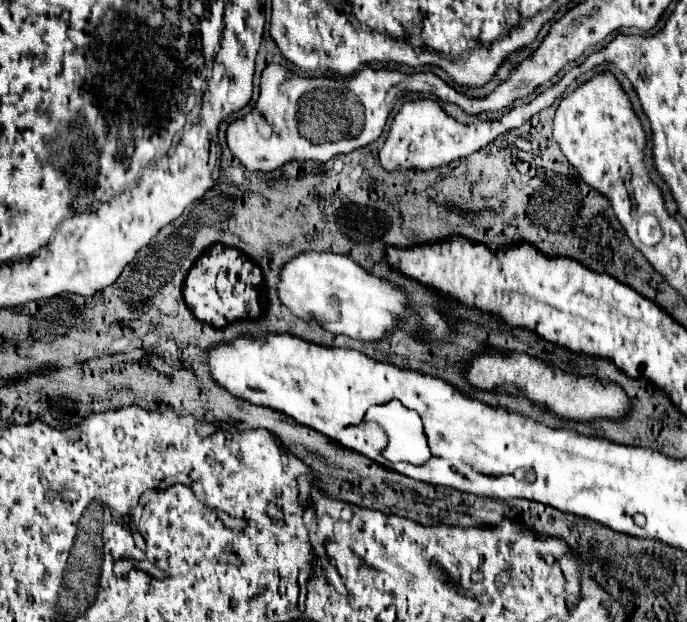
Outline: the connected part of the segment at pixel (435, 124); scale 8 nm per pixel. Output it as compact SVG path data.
M567 74L553 88L547 88L545 92L541 92L533 102L519 106L519 108L511 108L507 114L503 114L497 120L485 120L485 122L475 122L475 124L457 122L437 102L433 102L429 98L409 100L403 104L403 108L397 112L397 116L391 122L389 134L379 152L379 164L387 172L403 170L403 168L429 170L429 168L439 168L443 164L449 164L457 158L465 158L465 156L473 154L475 150L485 148L489 142L493 142L503 132L507 132L511 128L519 128L529 118L533 118L537 112L541 112L543 108L549 108L565 92L565 88L567 88Z

